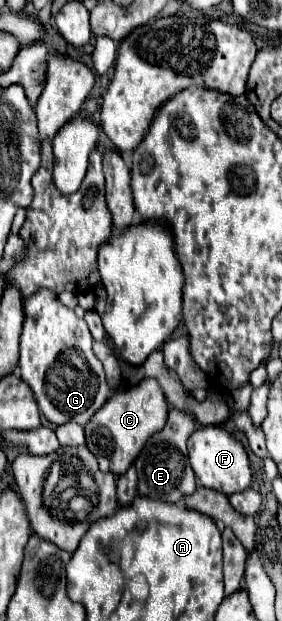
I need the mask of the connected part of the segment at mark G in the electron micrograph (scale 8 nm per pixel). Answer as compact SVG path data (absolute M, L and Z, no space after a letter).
M40 289L24 301L18 375L32 387L40 411L54 425L68 421L86 425L110 397L102 363L92 351L92 335L86 321L78 319L76 313L64 307L48 289Z

